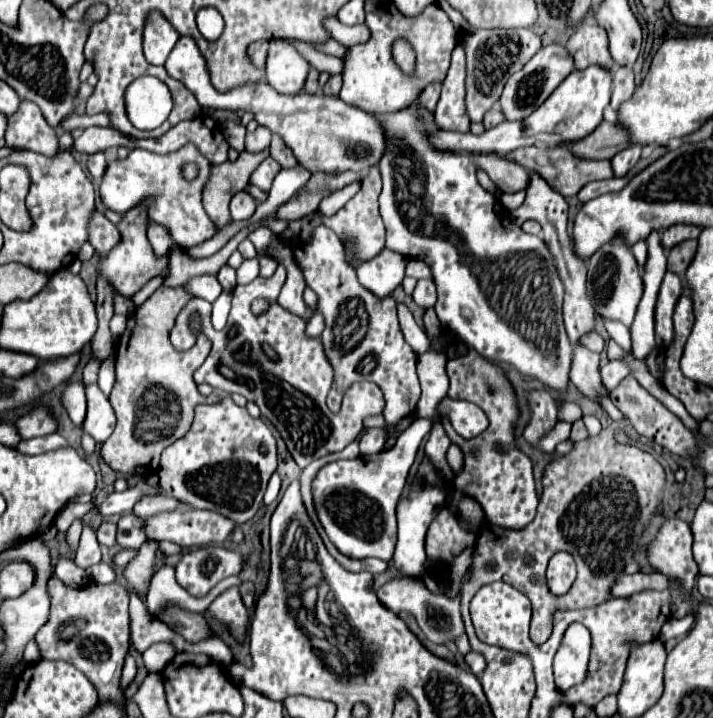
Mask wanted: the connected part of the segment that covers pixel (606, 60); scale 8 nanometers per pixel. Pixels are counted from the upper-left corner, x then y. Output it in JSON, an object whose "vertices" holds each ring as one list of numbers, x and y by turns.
{"vertices":[[582,22,566,42,566,50,574,58,574,66,578,70,584,70,592,64,612,68,612,58,608,52,608,36,604,28,598,28,598,24]]}

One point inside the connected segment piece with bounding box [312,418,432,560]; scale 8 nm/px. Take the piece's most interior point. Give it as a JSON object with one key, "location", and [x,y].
{"location":[355,500]}

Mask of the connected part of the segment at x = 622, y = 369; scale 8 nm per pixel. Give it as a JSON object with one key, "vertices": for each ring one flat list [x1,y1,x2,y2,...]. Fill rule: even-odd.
{"vertices":[[608,360,608,364,602,366,602,380,608,388,616,388,628,374,630,374,630,368,624,360]]}

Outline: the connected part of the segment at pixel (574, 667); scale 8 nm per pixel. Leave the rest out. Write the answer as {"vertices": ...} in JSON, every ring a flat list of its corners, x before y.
{"vertices":[[572,624,554,656,554,678,558,688,568,690,586,678,590,656,590,632,582,624]]}

